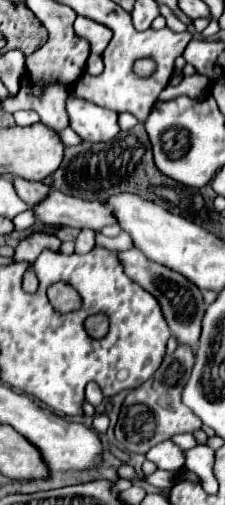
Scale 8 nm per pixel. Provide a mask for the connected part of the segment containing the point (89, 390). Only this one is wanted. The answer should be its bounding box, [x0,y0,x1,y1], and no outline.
[85,382,103,406]

